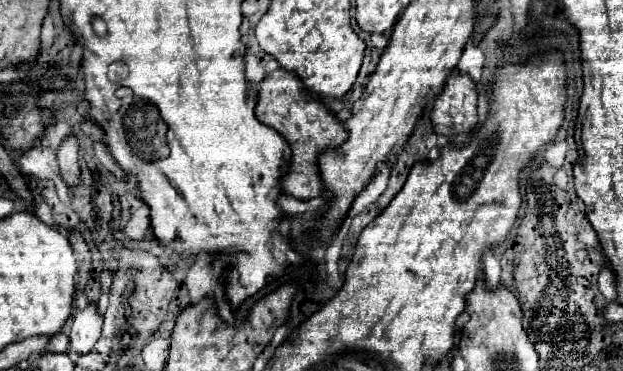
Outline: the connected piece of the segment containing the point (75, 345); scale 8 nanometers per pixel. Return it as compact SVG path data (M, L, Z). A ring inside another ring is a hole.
M89 303L81 313L73 315L73 327L69 333L69 351L85 355L93 349L101 335L103 315L97 311L95 303Z

